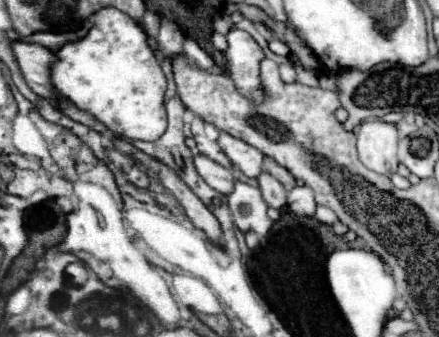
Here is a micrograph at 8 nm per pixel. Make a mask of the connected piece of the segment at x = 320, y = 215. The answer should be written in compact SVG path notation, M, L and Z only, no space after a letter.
M318 205L318 207L316 207L316 213L314 213L314 217L316 217L318 221L326 223L326 225L332 225L332 223L338 219L338 217L336 217L336 213L334 213L332 209L324 207L324 205Z

